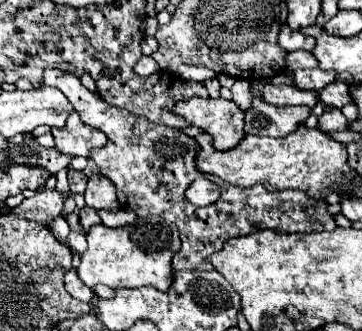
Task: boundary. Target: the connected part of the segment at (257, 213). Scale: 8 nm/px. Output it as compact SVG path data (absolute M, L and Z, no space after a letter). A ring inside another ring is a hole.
M46 70L44 84L62 90L72 102L74 110L80 114L82 122L106 134L106 146L92 150L90 158L96 162L100 174L114 182L120 206L124 210L134 212L138 218L156 214L166 220L172 220L178 226L182 248L174 256L174 270L212 270L214 266L208 262L208 256L222 250L222 244L228 238L248 236L266 228L280 228L282 232L330 232L338 226L334 216L328 212L326 202L306 198L306 194L302 192L270 192L262 190L262 186L238 190L238 186L228 186L220 178L202 174L196 168L200 146L194 138L186 136L178 128L154 124L142 116L130 114L126 110L120 110L118 106L108 104L96 92L84 88L80 80L72 74L62 74L60 70ZM196 178L212 180L222 188L220 198L208 204L206 208L194 206L184 196L184 192Z

